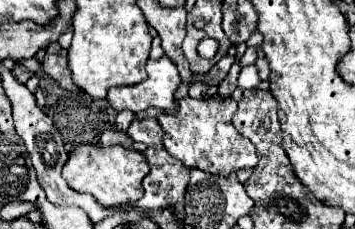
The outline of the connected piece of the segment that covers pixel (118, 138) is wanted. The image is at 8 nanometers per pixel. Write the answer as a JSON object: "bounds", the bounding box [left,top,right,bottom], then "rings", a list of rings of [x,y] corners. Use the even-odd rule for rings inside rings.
{"bounds":[100,129,132,149],"rings":[[[110,129],[110,131],[104,131],[102,133],[102,139],[100,139],[100,145],[102,147],[112,147],[112,145],[122,145],[124,149],[132,149],[132,139],[128,139],[126,133],[122,131],[116,131],[116,129]]]}

